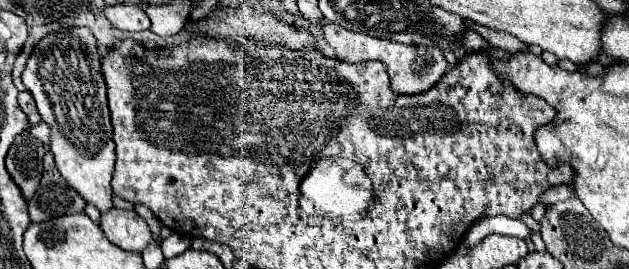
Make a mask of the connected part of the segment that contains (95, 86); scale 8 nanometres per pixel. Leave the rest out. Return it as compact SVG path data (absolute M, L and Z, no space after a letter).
M73 27L45 35L35 45L21 81L35 97L43 121L51 127L51 151L61 175L87 203L97 205L101 213L109 211L113 207L111 175L115 165L115 143L107 89L101 73L99 43L91 29Z

